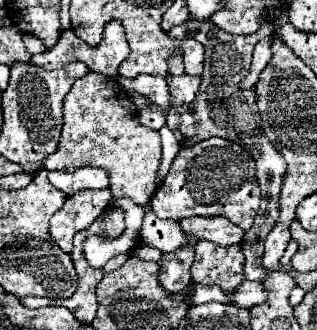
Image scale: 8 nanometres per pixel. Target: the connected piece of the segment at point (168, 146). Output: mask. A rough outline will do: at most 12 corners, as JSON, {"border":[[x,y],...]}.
{"border":[[164,125],[160,131],[162,139],[162,163],[158,179],[164,179],[170,171],[180,141]]}

